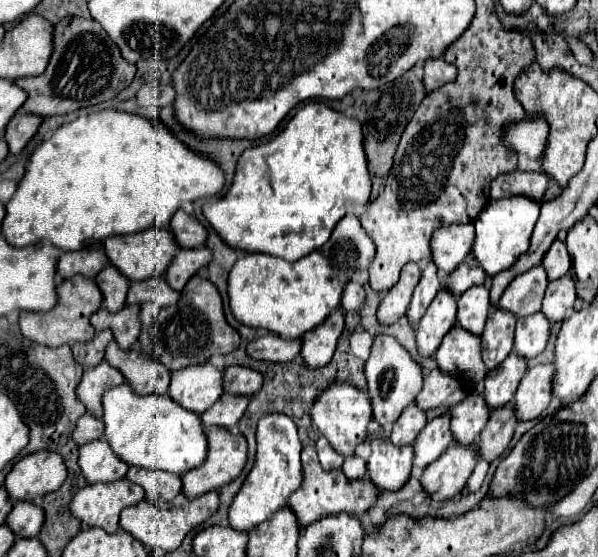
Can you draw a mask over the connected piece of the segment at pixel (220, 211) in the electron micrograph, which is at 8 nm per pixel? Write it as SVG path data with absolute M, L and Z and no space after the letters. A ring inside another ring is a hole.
M308 103L298 109L286 129L262 147L246 149L236 165L234 181L222 201L206 203L202 213L218 237L232 249L244 253L266 253L286 261L298 261L320 249L350 205L366 205L372 189L366 155L362 149L362 125L326 107Z

